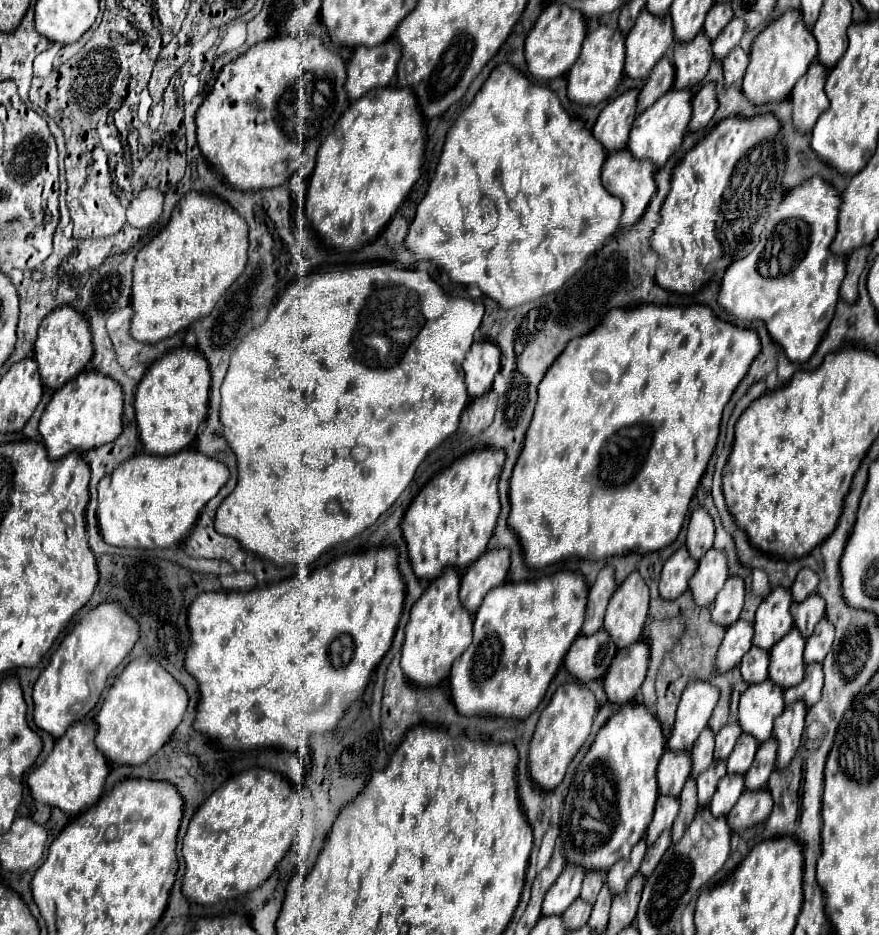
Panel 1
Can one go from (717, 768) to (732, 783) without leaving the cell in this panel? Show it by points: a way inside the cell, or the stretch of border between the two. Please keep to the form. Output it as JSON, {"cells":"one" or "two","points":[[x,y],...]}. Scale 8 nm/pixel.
{"cells":"two","points":[[708,807],[710,799],[715,794],[715,790],[717,790],[718,783],[728,773]]}

